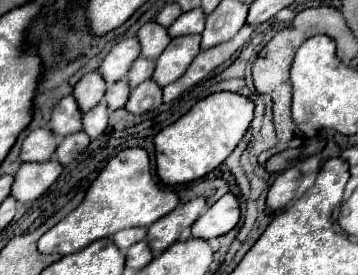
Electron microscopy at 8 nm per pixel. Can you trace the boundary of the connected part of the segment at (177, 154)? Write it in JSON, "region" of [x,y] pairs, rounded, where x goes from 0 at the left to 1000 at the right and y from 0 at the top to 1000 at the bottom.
{"region":[[[606,335],[556,364],[494,444],[433,495],[439,640],[461,669],[511,669],[595,625],[668,524],[707,436],[712,378],[701,356],[656,335]]]}

